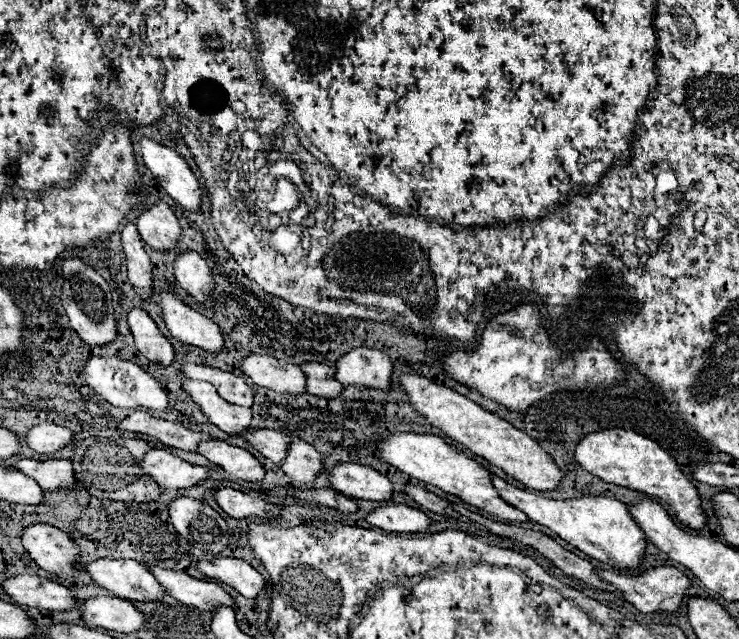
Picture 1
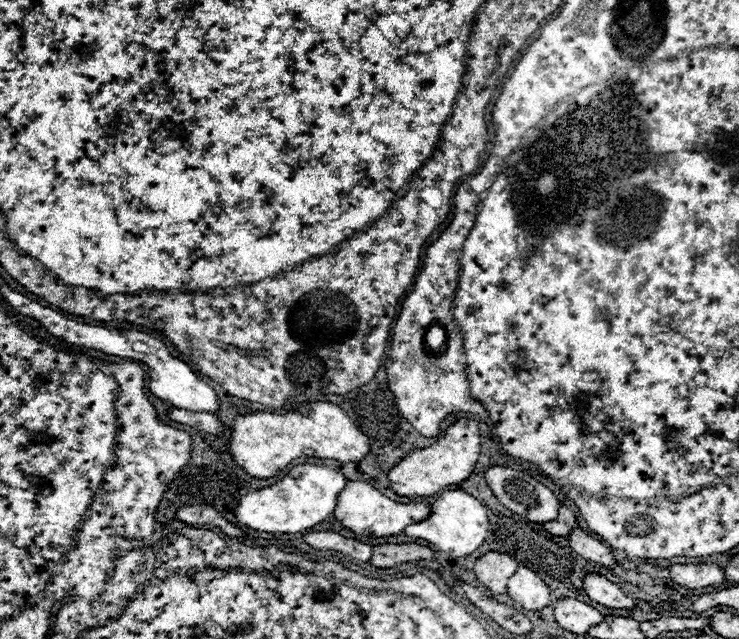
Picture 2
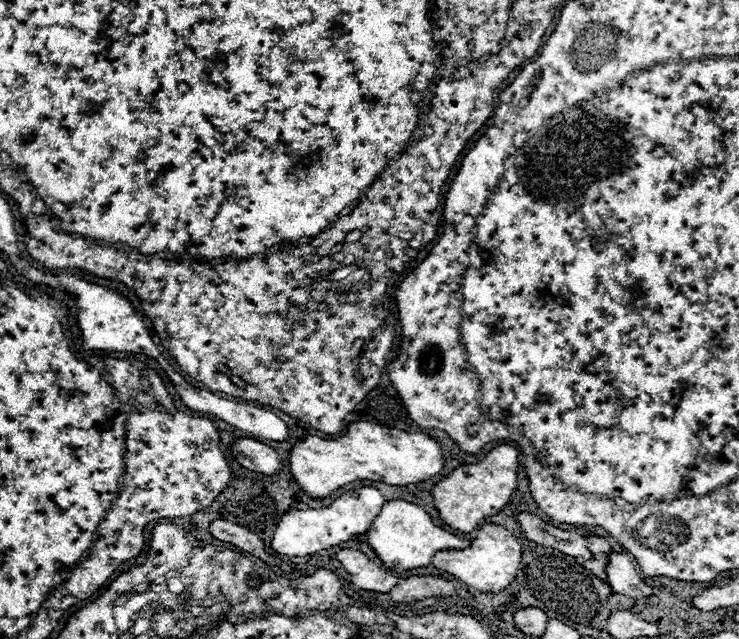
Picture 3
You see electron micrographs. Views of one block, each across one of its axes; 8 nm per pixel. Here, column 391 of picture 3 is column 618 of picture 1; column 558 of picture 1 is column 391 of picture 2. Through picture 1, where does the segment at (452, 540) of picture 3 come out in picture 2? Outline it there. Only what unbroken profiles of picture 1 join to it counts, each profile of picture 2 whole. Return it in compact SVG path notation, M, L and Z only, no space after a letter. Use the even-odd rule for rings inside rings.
M356 480L356 482L348 482L348 486L344 488L344 494L340 494L340 504L336 504L334 516L338 518L338 522L342 526L346 526L348 530L352 530L356 534L382 538L382 536L402 534L406 526L426 520L430 516L430 506L394 502L394 500L386 498L384 494L380 494L372 484Z

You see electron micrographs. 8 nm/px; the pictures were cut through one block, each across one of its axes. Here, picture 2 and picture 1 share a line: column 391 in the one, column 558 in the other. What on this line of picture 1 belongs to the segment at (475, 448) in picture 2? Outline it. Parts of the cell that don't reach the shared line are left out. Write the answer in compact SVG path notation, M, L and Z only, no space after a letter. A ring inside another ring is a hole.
M402 374L400 386L404 388L404 392L410 398L410 404L416 412L420 412L432 426L440 428L452 440L464 444L464 448L468 448L472 454L482 456L490 464L502 468L508 476L512 476L518 482L524 482L524 486L528 486L528 488L536 488L536 490L556 490L558 488L562 474L560 474L558 466L554 466L554 460L538 446L538 442L534 442L528 434L522 434L522 430L510 426L510 422L480 408L466 396L454 392L452 388L440 386L424 376Z

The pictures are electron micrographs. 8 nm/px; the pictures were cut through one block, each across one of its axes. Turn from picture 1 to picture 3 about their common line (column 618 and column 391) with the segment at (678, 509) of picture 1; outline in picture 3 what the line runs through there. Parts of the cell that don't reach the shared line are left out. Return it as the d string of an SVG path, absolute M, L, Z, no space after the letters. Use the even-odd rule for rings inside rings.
M352 422L346 434L338 440L322 440L318 436L302 438L290 450L290 472L296 478L298 486L314 500L324 500L334 490L354 480L376 480L376 482L384 482L390 486L408 486L408 484L424 482L440 474L442 468L444 468L444 456L442 456L442 444L438 440L426 434L408 434L404 430L386 428L386 426L378 426L372 422Z

